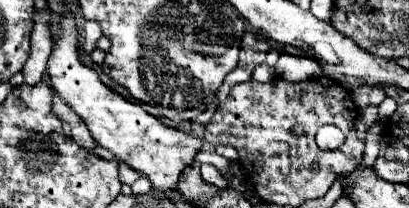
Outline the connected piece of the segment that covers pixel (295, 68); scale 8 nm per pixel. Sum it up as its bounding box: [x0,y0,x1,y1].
[274,54,320,82]

